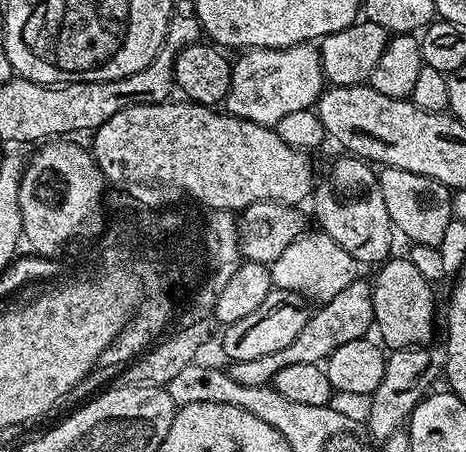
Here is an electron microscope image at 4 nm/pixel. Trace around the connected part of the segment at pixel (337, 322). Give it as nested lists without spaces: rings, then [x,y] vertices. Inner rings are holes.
[[[370,281],[351,282],[347,288],[342,288],[341,292],[338,292],[328,302],[322,303],[318,307],[319,311],[316,309],[312,313],[305,328],[301,328],[301,332],[297,332],[297,336],[288,346],[281,348],[278,352],[272,352],[270,356],[231,362],[226,367],[227,374],[233,376],[233,380],[237,380],[237,384],[249,384],[249,388],[257,388],[258,386],[272,385],[277,372],[281,372],[283,368],[289,368],[289,364],[326,363],[327,357],[333,352],[337,352],[337,348],[341,348],[341,344],[349,344],[349,340],[367,338],[369,334],[367,329],[370,331],[374,327],[371,287]]]

